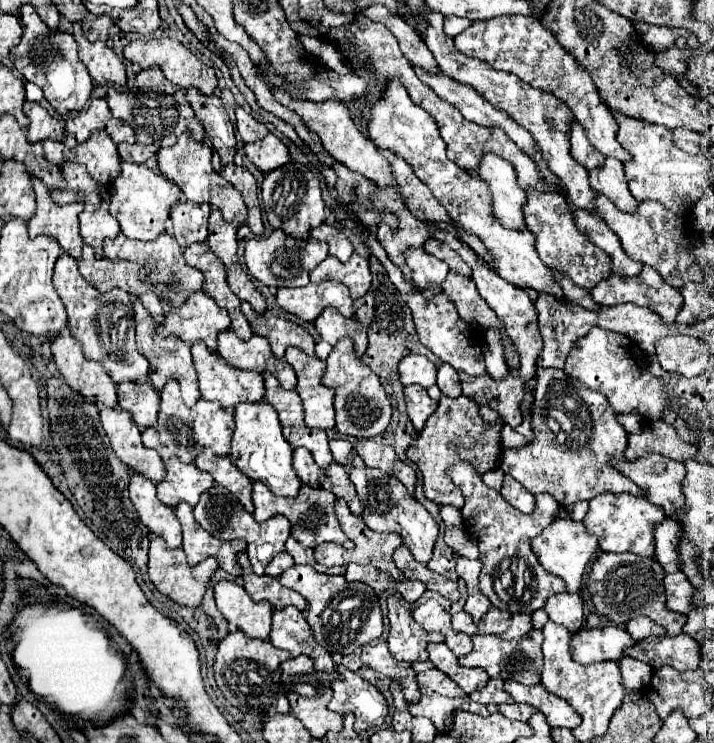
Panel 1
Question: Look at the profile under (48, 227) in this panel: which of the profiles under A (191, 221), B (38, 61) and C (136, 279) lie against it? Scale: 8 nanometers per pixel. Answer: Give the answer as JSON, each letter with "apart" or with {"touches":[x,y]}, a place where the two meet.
{"A":"apart","B":"apart","C":{"touches":[81,252]}}

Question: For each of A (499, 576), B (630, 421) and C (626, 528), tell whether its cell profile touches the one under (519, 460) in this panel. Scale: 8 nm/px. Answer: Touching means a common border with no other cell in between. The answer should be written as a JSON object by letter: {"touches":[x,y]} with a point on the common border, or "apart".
{"A":{"touches":[552,497]},"B":{"touches":[621,425]},"C":{"touches":[616,493]}}

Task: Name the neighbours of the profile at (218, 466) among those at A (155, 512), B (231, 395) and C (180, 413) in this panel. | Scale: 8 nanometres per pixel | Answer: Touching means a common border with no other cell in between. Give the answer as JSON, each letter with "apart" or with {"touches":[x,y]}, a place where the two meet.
{"A":"apart","B":"apart","C":{"touches":[211,450]}}

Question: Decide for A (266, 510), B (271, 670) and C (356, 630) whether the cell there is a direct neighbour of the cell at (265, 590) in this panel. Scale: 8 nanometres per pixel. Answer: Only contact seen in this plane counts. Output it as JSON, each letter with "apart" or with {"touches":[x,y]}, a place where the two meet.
{"A":"apart","B":"apart","C":{"touches":[295,591]}}

